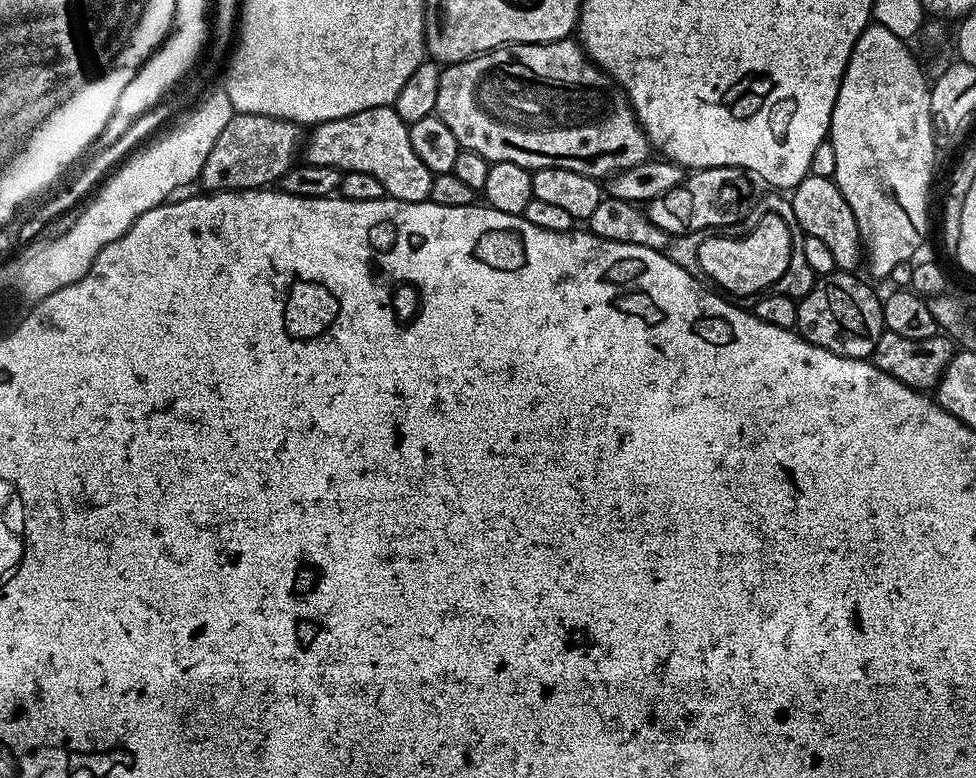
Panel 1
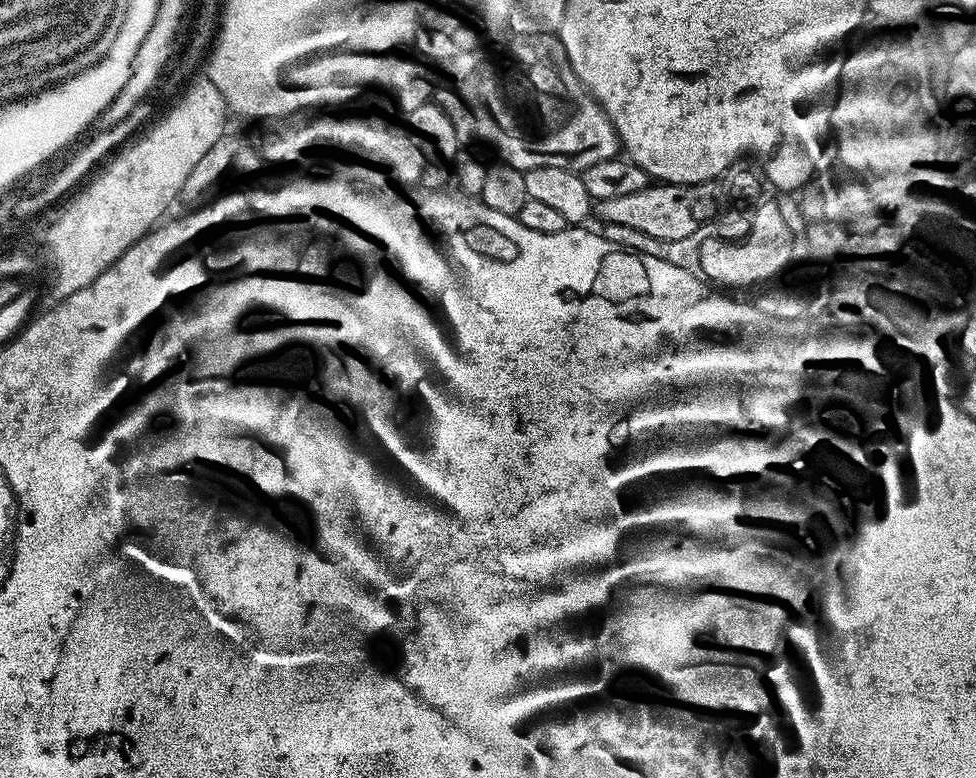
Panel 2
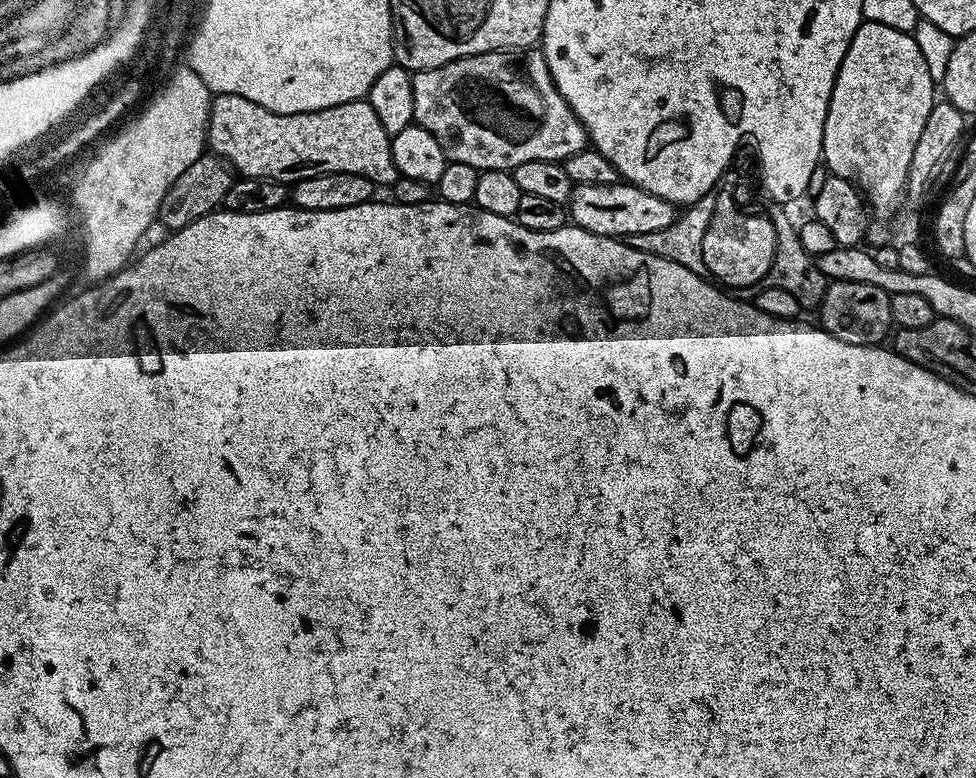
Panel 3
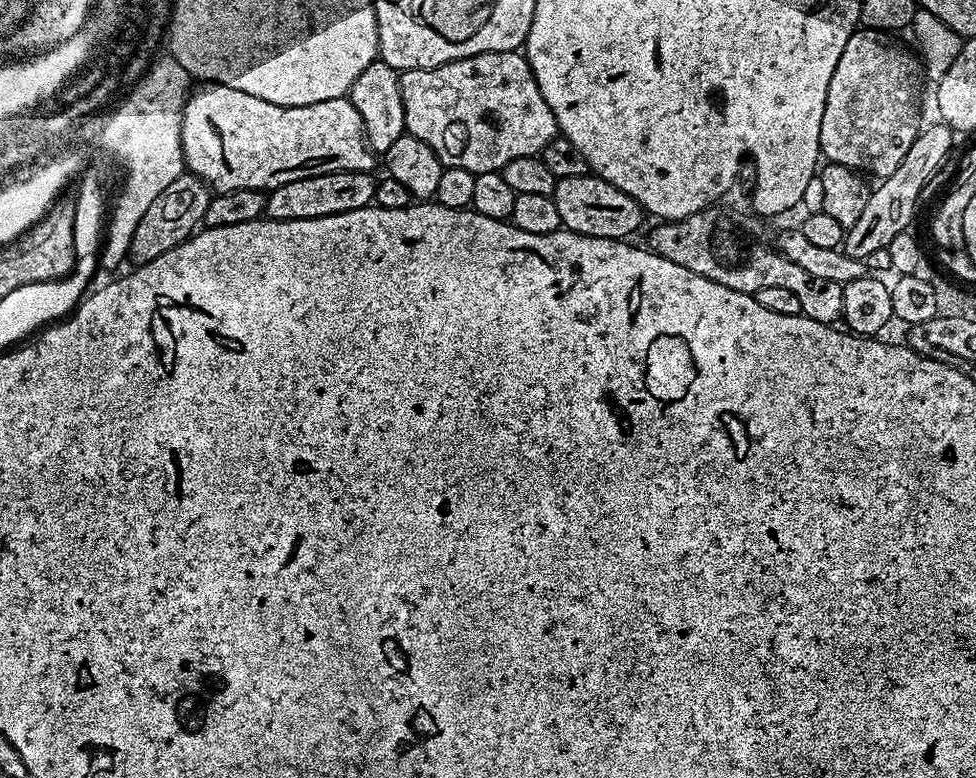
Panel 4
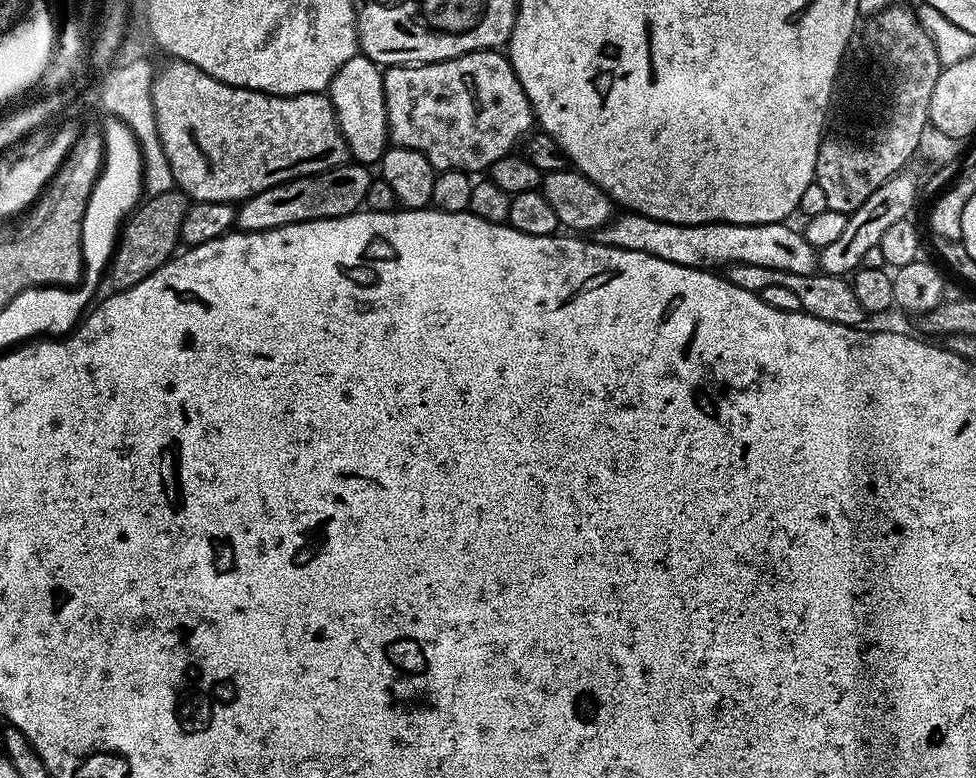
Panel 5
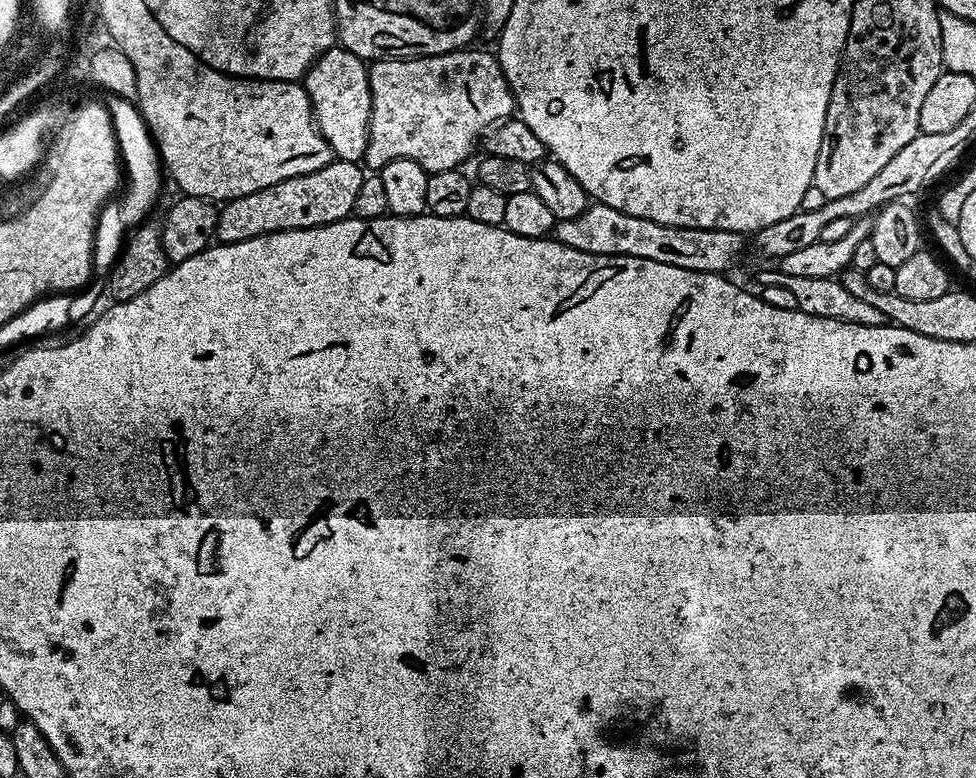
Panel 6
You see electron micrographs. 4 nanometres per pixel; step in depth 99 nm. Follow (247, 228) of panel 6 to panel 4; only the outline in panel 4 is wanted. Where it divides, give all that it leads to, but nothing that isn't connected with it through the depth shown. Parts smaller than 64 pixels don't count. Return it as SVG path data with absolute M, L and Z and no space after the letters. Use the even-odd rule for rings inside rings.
M354 170L298 178L298 182L286 182L286 186L278 186L268 192L266 216L269 220L309 220L366 208L376 199L376 181L377 177L372 172Z

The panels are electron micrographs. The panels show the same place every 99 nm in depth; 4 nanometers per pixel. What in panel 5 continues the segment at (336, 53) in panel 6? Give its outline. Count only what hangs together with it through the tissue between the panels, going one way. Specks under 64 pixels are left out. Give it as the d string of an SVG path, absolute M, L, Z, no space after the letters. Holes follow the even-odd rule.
M358 54L334 74L326 89L336 111L336 121L342 130L348 151L355 163L365 166L379 165L384 153L390 147L388 139L388 115L384 93L384 72L369 56Z

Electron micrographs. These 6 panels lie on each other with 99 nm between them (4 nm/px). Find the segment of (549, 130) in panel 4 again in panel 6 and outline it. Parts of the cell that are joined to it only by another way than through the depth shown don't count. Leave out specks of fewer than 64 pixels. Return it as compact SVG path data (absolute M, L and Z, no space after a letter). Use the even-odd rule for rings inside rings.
M464 50L427 52L421 56L373 56L363 65L365 130L356 160L365 177L379 177L382 170L395 164L413 164L425 178L444 172L453 167L452 159L464 135L505 111L506 95L495 63L487 55L460 51Z

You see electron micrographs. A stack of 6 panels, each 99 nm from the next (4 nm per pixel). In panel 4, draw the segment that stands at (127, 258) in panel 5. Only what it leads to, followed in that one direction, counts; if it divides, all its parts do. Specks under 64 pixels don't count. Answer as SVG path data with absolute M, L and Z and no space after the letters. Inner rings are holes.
M185 174L174 178L154 203L142 214L142 222L138 222L138 230L134 230L134 238L130 242L128 255L133 265L139 266L166 254L166 250L174 250L182 241L187 240L203 225L206 206L210 206L213 193L207 184L197 176Z

